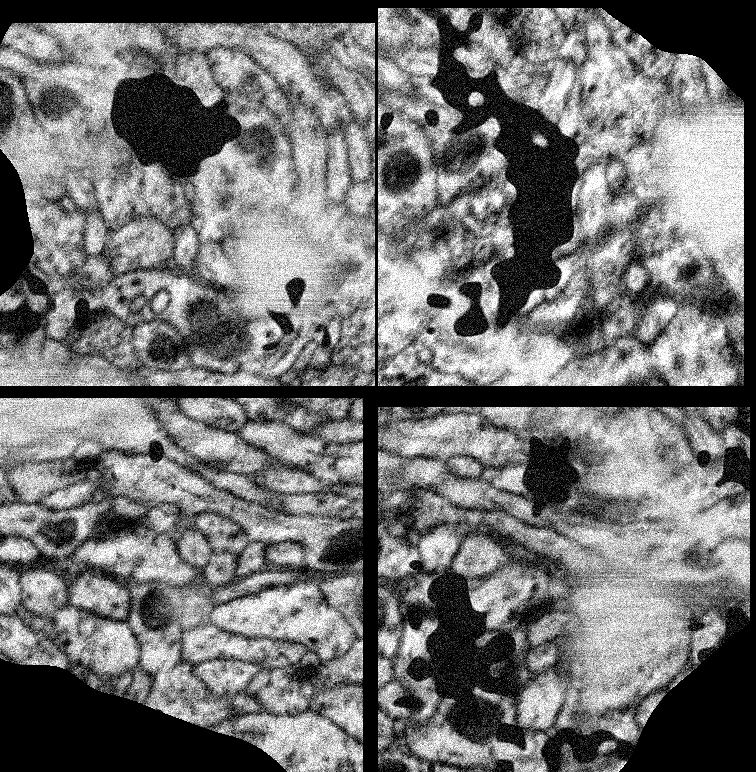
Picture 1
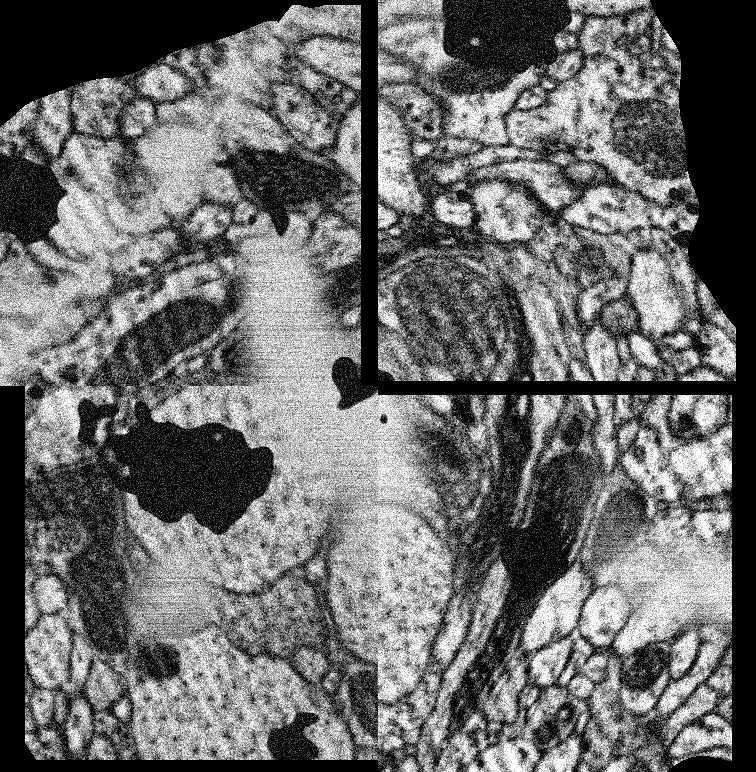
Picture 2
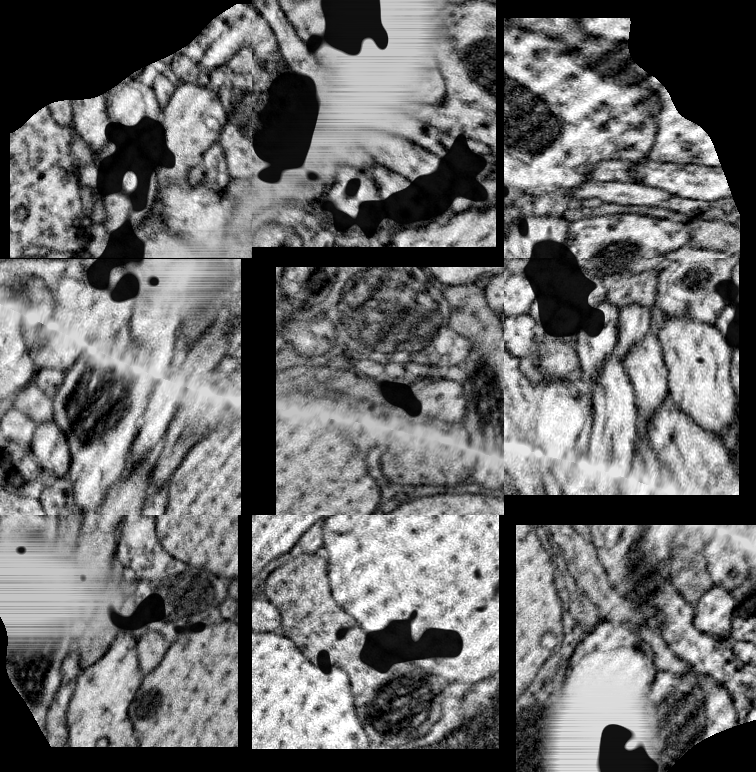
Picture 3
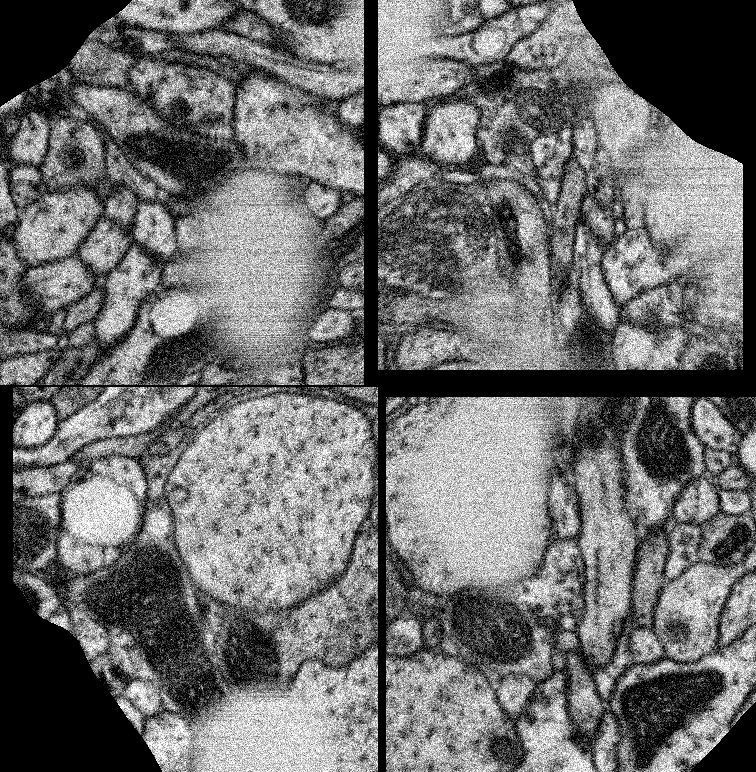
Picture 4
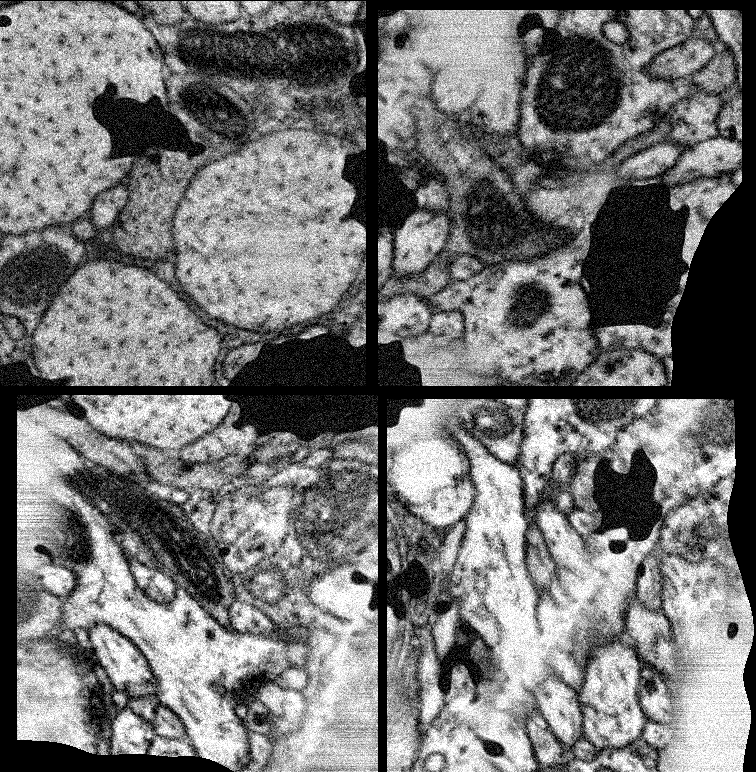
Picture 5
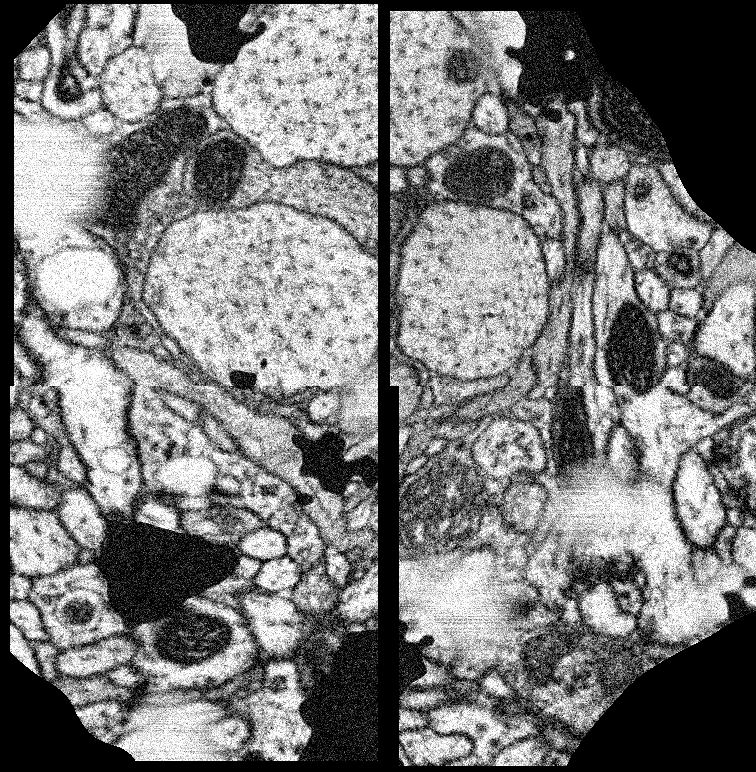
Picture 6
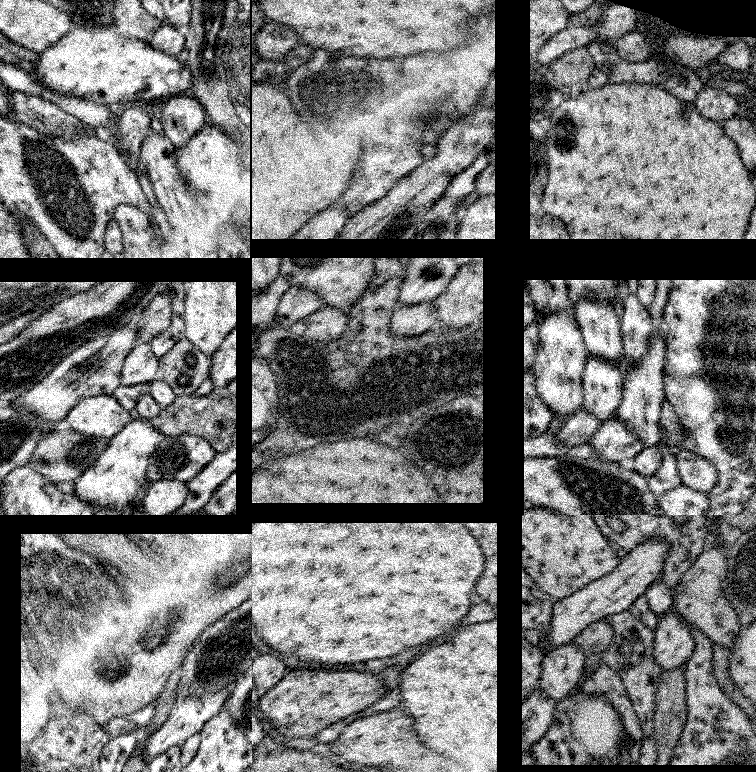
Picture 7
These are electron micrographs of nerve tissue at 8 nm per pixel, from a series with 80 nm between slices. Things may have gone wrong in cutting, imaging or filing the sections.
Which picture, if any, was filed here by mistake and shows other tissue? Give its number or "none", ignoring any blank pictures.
1

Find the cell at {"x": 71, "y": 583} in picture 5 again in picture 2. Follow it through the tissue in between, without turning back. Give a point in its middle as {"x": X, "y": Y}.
{"x": 605, "y": 615}

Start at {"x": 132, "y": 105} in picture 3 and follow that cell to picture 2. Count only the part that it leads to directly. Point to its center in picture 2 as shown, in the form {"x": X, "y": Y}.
{"x": 720, "y": 351}

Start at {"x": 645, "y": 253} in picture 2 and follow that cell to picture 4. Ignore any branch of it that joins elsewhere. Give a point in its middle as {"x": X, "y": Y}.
{"x": 621, "y": 118}

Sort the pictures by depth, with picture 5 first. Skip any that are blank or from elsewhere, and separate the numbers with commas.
5, 6, 3, 4, 7, 2

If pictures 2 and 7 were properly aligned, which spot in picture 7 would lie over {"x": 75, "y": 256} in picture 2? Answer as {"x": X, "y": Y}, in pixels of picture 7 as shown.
{"x": 621, "y": 713}

